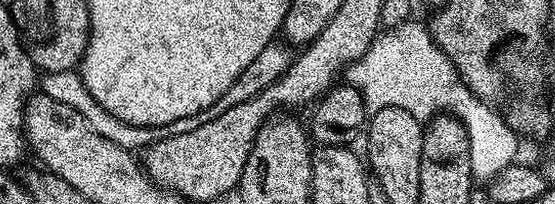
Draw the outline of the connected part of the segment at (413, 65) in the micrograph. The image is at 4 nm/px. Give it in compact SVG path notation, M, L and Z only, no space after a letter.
M416 21L398 23L390 29L380 30L375 40L369 45L362 59L358 59L346 68L345 79L352 87L360 91L364 99L364 105L368 112L374 113L386 107L405 109L413 113L420 121L430 120L432 117L446 113L460 119L469 139L469 161L471 173L476 180L485 179L491 181L496 175L502 173L508 166L516 162L515 154L519 151L519 139L507 128L507 123L494 111L492 104L485 99L478 99L463 83L463 78L457 73L457 69L445 57L445 53L431 40L431 32Z

